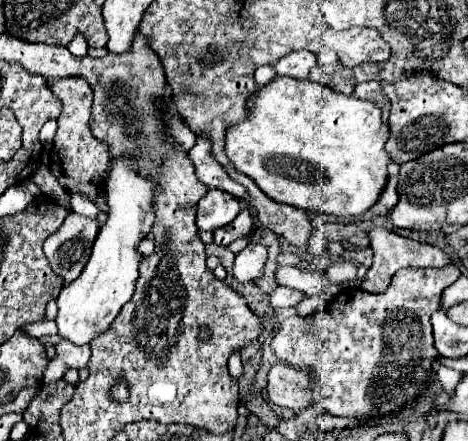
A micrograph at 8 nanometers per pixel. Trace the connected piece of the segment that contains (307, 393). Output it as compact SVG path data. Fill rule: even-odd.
M276 364L268 374L268 398L276 406L302 410L312 404L310 376L288 364Z

